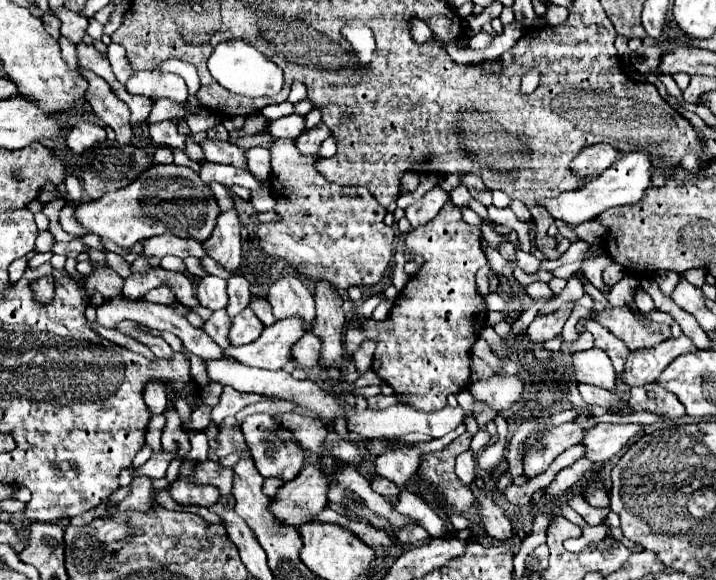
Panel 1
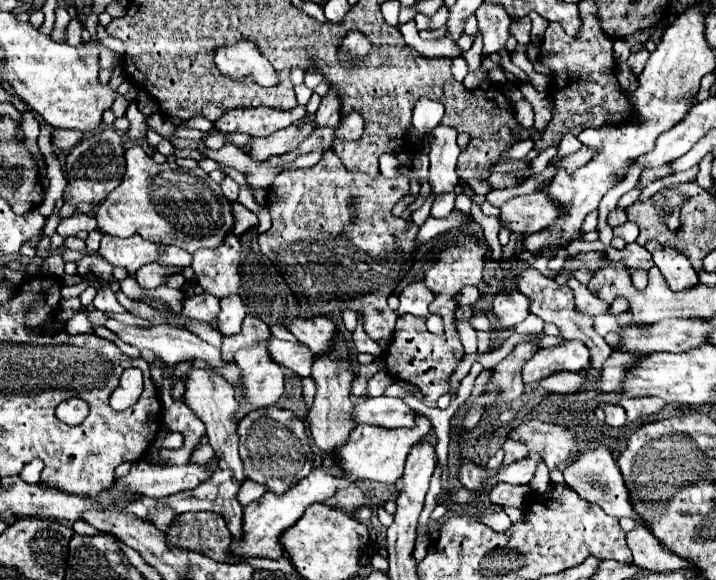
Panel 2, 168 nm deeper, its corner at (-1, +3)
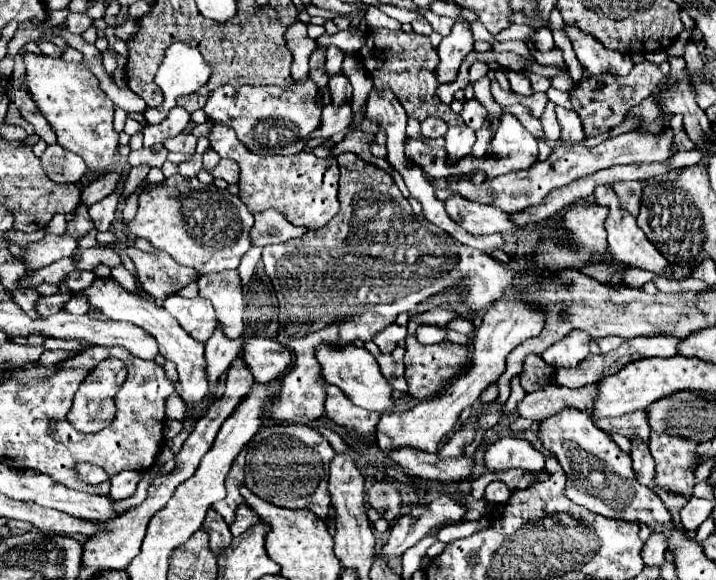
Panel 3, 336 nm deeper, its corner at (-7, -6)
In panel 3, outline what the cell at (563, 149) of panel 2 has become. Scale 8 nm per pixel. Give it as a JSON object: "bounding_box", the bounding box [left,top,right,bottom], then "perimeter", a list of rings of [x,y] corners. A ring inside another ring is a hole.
{"bounding_box":[557,107,585,143],"perimeter":[[[557,107],[557,121],[561,125],[561,139],[567,143],[577,143],[581,139],[585,139],[583,135],[583,127],[581,127],[581,119],[573,109],[565,109],[565,107]]]}

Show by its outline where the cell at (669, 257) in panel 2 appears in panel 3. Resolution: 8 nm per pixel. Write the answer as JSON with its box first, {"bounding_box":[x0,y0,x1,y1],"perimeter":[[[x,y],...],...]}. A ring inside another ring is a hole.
{"bounding_box":[593,185,685,281],"perimeter":[[[599,185],[599,187],[595,187],[593,195],[595,195],[595,201],[601,201],[601,205],[607,205],[607,207],[611,209],[611,213],[609,213],[609,217],[607,217],[607,221],[605,221],[605,231],[607,231],[607,241],[609,241],[607,253],[609,253],[613,259],[617,259],[617,261],[621,261],[621,263],[625,263],[625,265],[631,265],[631,267],[647,269],[647,271],[651,271],[651,273],[655,273],[655,275],[659,275],[659,277],[665,277],[667,281],[683,281],[683,279],[685,279],[685,277],[677,277],[677,275],[673,275],[673,273],[669,273],[669,275],[665,273],[665,269],[671,267],[671,263],[655,249],[655,245],[653,245],[653,243],[645,237],[645,233],[637,227],[635,217],[631,217],[629,213],[621,211],[619,201],[617,201],[617,195],[613,193],[613,189],[611,189],[609,185]]]}

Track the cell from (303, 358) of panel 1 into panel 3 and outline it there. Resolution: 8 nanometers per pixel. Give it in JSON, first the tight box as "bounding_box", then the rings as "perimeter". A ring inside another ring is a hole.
{"bounding_box":[241,337,293,383],"perimeter":[[[253,337],[241,349],[243,359],[247,361],[257,383],[271,383],[283,375],[291,363],[293,355],[279,341],[267,337]]]}

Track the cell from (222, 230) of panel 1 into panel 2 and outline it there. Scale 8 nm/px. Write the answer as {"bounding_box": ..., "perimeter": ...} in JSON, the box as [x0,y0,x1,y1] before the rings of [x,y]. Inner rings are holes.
{"bounding_box":[191,234,241,300],"perimeter":[[[229,234],[225,244],[207,250],[201,248],[193,254],[191,268],[199,286],[219,300],[239,292],[239,252],[241,244],[235,234]]]}

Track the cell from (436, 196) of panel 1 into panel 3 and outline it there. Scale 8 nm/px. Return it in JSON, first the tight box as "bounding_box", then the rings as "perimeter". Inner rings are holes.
{"bounding_box":[445,125,475,165],"perimeter":[[[467,125],[463,127],[449,127],[445,133],[445,151],[447,151],[447,161],[455,165],[459,159],[471,153],[471,147],[475,143],[475,131]]]}

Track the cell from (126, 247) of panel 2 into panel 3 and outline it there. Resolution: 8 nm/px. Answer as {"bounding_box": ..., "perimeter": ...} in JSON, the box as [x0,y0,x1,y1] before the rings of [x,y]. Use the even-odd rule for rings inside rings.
{"bounding_box":[77,247,123,269],"perimeter":[[[93,247],[93,249],[85,249],[81,253],[81,257],[77,259],[77,267],[79,269],[95,269],[99,263],[105,263],[109,267],[119,267],[123,261],[119,257],[119,253],[111,247]]]}

